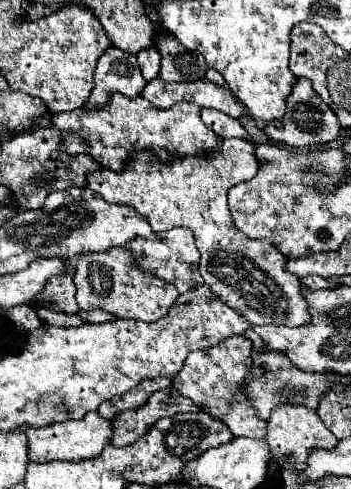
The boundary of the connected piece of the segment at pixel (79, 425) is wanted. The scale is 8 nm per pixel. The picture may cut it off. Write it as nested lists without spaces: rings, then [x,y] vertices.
[[[96,410],[88,412],[82,420],[68,420],[64,424],[50,424],[46,428],[28,428],[28,458],[30,462],[52,462],[52,460],[84,460],[90,456],[98,456],[112,438],[112,424],[110,420],[102,418]]]

